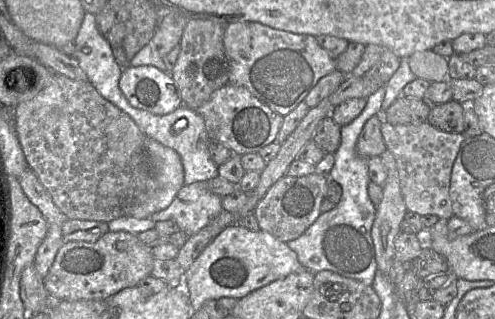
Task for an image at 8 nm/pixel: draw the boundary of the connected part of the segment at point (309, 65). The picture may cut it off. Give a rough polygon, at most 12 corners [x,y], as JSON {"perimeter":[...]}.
{"perimeter":[[228,24],[228,84],[283,117],[336,60],[315,36]]}

